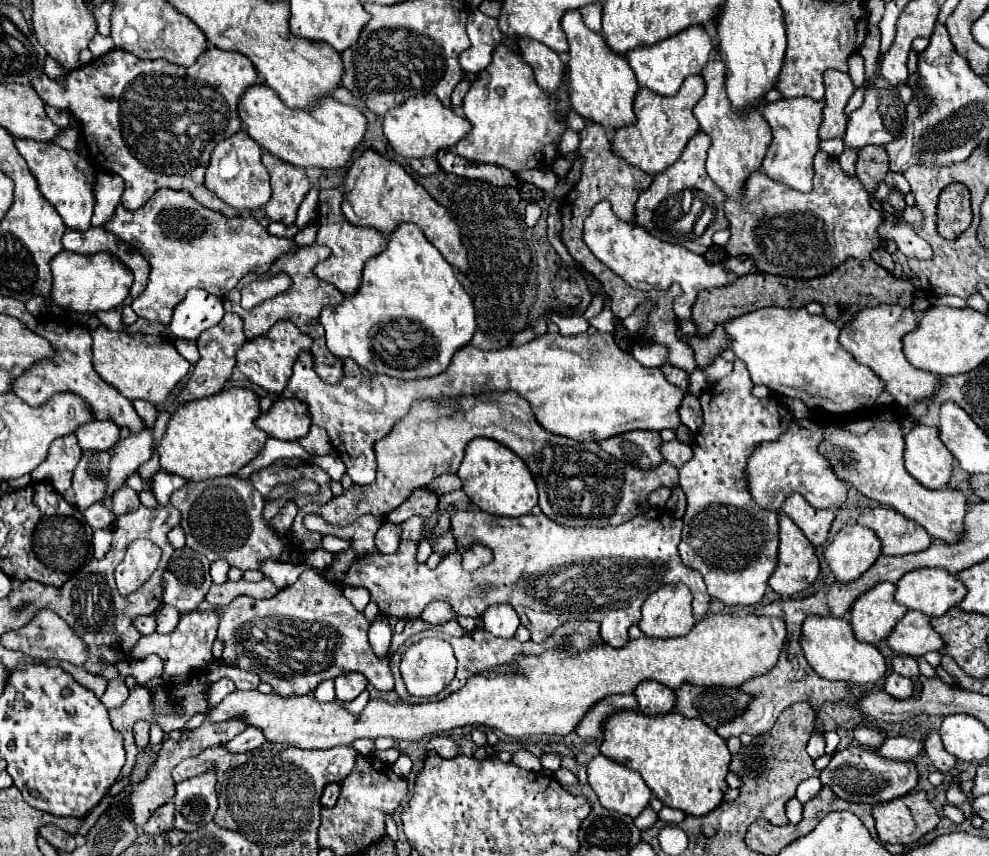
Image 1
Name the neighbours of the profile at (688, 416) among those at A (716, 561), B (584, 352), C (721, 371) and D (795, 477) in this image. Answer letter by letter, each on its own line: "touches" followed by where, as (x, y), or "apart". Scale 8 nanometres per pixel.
A: touches (701, 410)
B: touches (678, 409)
C: apart
D: apart

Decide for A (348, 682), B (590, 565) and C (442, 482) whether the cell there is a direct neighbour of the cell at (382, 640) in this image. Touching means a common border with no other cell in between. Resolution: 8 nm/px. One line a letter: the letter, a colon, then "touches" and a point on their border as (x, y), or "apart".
A: apart
B: touches (383, 615)
C: apart

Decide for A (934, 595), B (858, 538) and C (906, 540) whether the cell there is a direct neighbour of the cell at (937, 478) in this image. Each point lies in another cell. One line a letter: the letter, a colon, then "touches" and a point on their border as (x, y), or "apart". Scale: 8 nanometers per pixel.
A: apart
B: apart
C: apart

